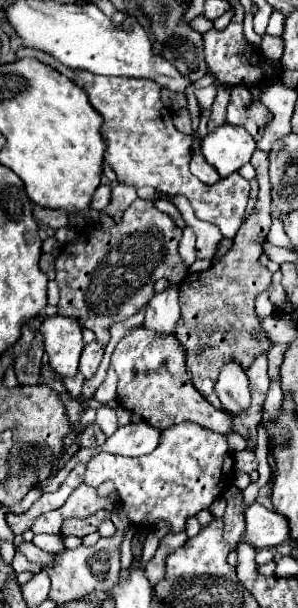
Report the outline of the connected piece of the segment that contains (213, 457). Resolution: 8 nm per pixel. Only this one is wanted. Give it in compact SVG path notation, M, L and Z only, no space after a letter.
M179 423L161 433L159 447L149 455L119 457L111 453L97 453L87 465L85 483L101 485L105 481L113 481L119 507L127 513L133 525L147 527L147 525L155 525L157 521L163 521L169 525L169 533L179 533L179 531L185 531L187 519L195 517L201 509L207 509L233 483L233 465L235 465L233 453L229 453L225 435L199 427L195 423Z

